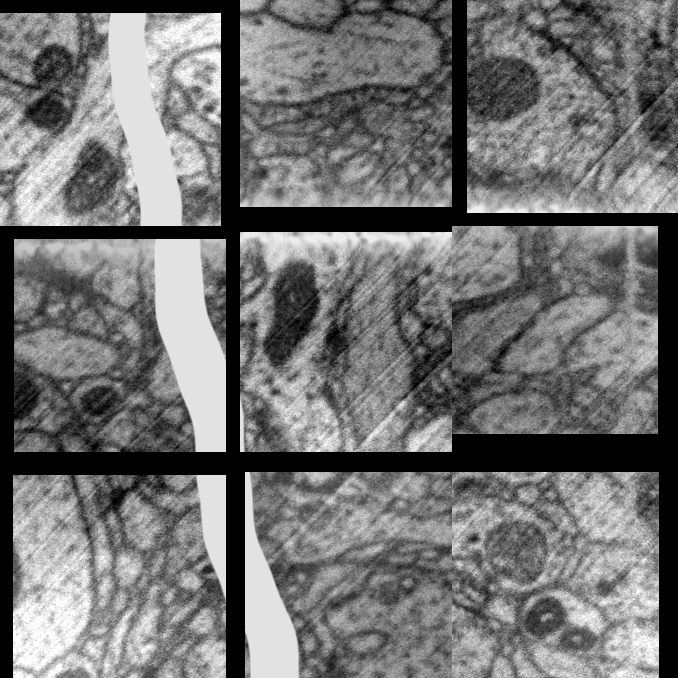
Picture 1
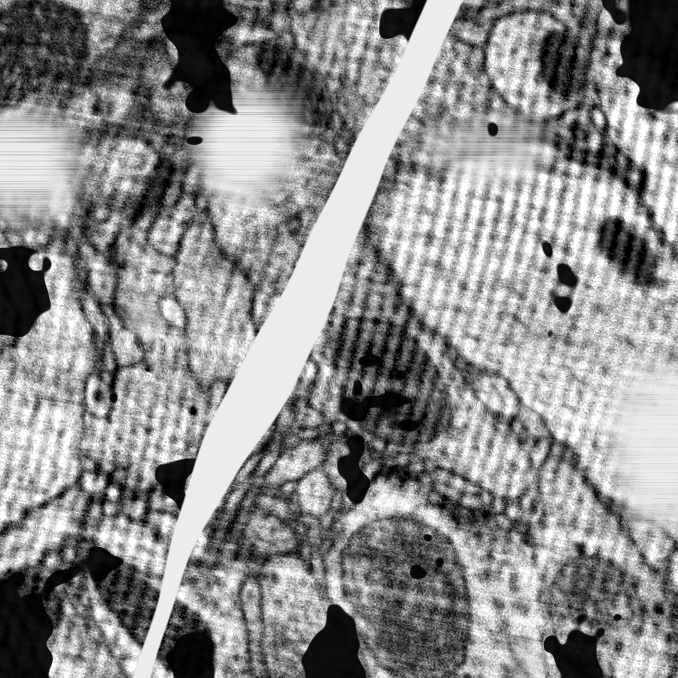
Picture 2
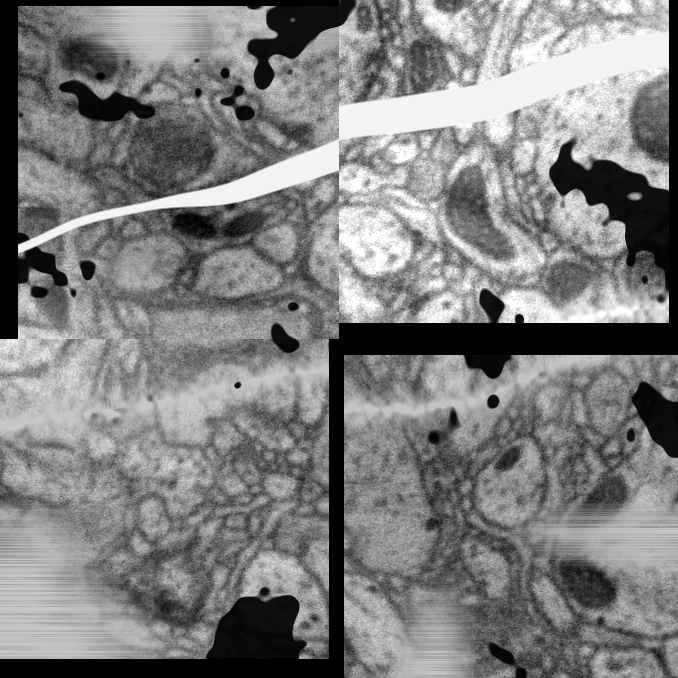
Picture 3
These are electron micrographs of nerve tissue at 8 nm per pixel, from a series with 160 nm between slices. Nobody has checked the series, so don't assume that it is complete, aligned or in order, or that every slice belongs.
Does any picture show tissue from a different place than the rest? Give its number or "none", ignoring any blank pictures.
2

